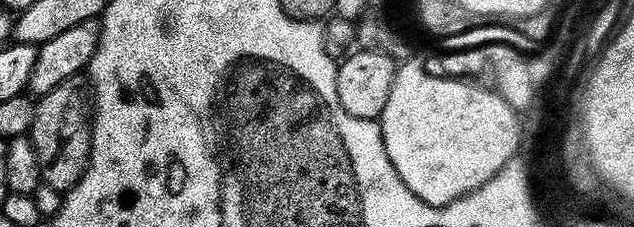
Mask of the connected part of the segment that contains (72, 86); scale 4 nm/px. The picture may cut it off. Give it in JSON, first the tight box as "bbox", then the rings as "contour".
{"bbox":[28,74,92,192],"contour":[[[74,74],[52,92],[41,95],[34,107],[34,119],[28,137],[38,157],[41,181],[59,192],[71,190],[84,176],[90,162],[92,102],[87,90],[87,79],[82,74]]]}

